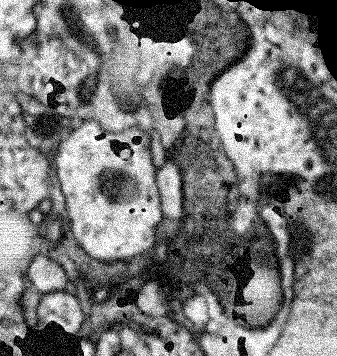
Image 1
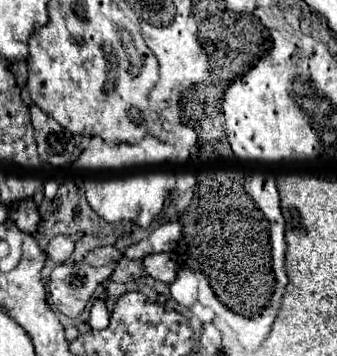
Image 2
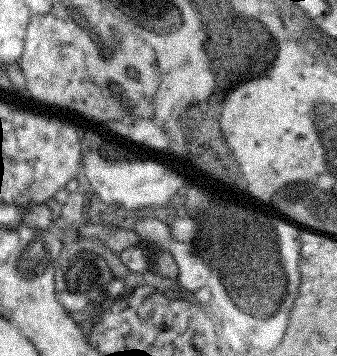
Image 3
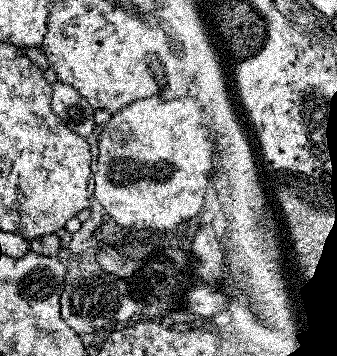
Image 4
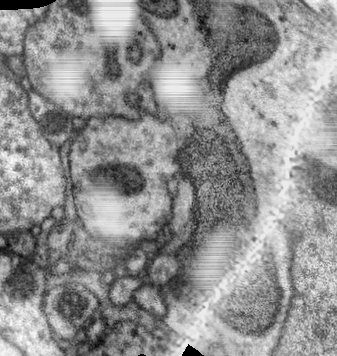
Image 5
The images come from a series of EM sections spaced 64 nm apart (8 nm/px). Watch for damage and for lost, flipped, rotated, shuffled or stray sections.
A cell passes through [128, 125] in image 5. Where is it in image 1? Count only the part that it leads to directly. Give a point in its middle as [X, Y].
[109, 178]

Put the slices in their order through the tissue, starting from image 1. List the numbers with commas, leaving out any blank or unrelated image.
1, 2, 5, 3, 4

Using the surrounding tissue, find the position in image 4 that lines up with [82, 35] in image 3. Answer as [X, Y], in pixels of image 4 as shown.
[116, 12]

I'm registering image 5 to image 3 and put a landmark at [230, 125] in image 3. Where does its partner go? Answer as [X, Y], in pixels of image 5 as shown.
[235, 111]

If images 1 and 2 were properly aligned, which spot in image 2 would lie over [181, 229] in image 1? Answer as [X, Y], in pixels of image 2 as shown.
[193, 193]

